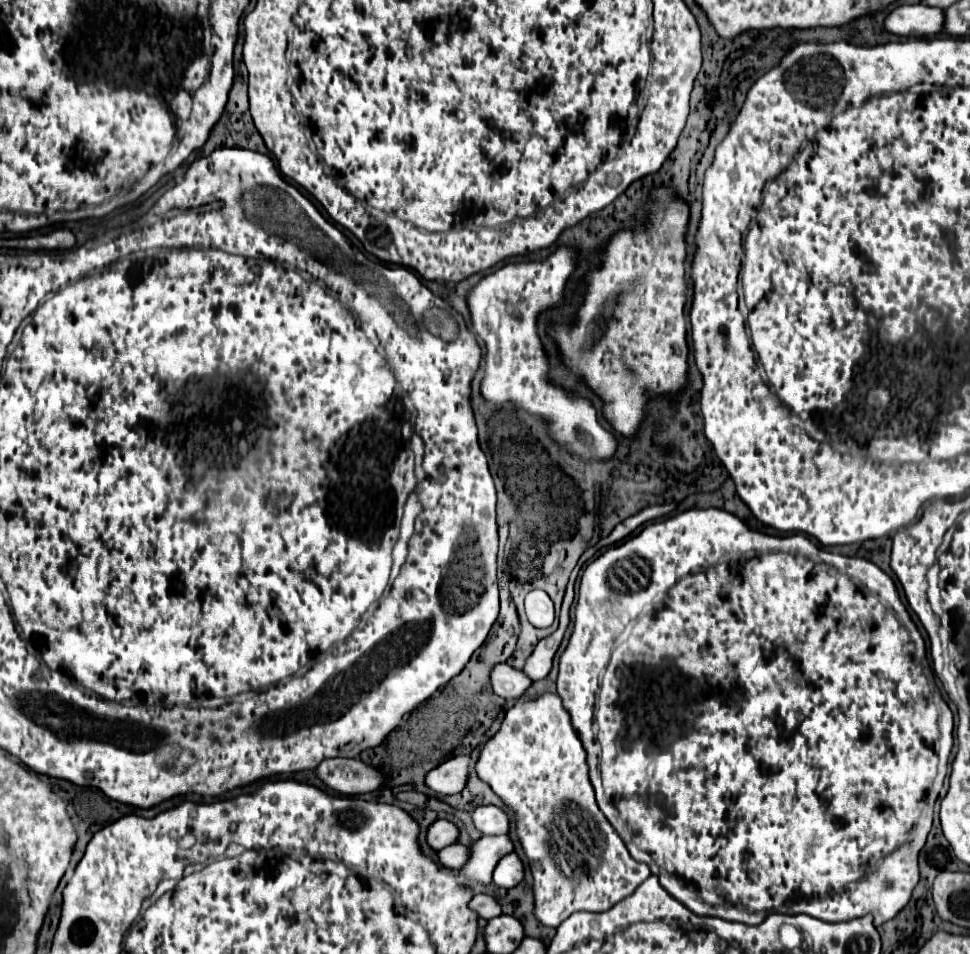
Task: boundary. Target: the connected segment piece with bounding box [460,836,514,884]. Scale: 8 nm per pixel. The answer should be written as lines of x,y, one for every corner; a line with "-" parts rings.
482,836
478,842
472,842
470,864
460,872
476,882
488,884
492,880
492,872
498,860
514,850
514,842
510,836

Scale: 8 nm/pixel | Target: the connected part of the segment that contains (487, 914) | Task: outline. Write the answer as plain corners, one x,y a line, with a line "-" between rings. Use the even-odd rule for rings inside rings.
476,894
470,902
470,908
476,910
480,914
480,918
486,918
486,920
492,920
492,918
502,914
498,900
494,896
488,896
488,894

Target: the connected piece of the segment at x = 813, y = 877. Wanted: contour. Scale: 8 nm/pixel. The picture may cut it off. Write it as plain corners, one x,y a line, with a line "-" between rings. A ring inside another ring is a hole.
692,508
692,510
676,514
672,518
666,518
662,522
652,522
652,524
644,526
644,530
640,534
630,536
620,546
612,546
604,554
600,554
596,560
592,560
586,566
584,574
582,574
580,598
578,598
574,614
576,614
574,632
570,636
570,642
568,642
562,658
560,658
560,674
558,674
556,680
558,696
562,698
562,706
570,714
572,728
576,730
576,734
582,740
582,746
584,746
584,750
588,754
590,782
592,782
592,786
596,790
596,800
598,800
598,806
600,806
602,814
608,818
608,822
620,834
620,838
624,840
630,856
634,860
638,860
638,862
648,864
652,874
656,874
660,878
660,884
678,902
682,902
688,910
692,910
698,916
714,916
714,918
722,918
722,920
728,920
728,922
742,922
742,924
750,924
750,926
760,924
772,912
780,912
780,914
802,914
804,912
804,914
810,914
810,916
814,916
818,920
824,920
824,922
846,922
846,920
854,920
854,918
862,918
866,914
872,914
874,916
874,924
880,926
880,924
892,920
910,902
912,890
914,890
914,886
918,884
920,878
918,856
932,829
934,804
939,797
939,792
948,773
948,759
954,745
954,716
948,704
942,700
942,696
930,692
930,676
924,674
926,670
914,660
916,644
912,642
910,632
914,636
920,636
920,634
918,634
918,628
912,622
909,611
900,600
900,596
896,592
896,586
894,586
894,582
892,582
892,578
888,574
884,574
876,564
872,564
868,560
848,558
848,556
826,552
826,550
818,550
804,536
768,536
768,534
760,534
760,532
750,530
738,516
734,516
734,514
726,512
726,510
-
596,692
598,692
596,722
598,722
600,728
598,728
598,734
594,736
592,718
594,718
-
662,692
666,692
666,696
670,692
670,698
662,700

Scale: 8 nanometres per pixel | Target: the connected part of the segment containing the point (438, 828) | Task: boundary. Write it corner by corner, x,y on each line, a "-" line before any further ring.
436,820
430,828
428,828
428,844
434,848
434,850
442,850
454,842
458,842
458,826
452,824
450,820

